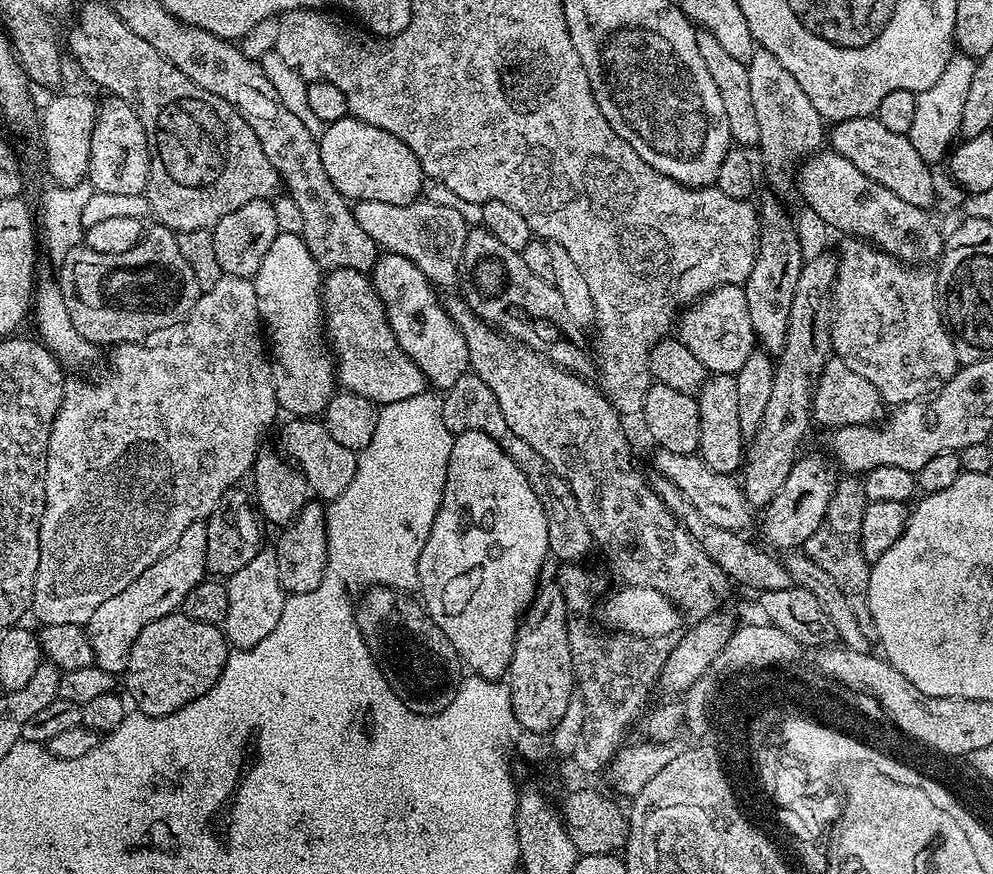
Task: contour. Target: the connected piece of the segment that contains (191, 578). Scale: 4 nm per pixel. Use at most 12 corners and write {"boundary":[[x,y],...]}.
{"boundary":[[205,521],[90,614],[95,667],[127,672],[130,646],[206,579]]}

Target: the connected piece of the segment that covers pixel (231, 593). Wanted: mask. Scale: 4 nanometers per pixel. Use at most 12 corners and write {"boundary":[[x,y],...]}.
{"boundary":[[275,551],[227,577],[225,640],[253,648],[282,618]]}

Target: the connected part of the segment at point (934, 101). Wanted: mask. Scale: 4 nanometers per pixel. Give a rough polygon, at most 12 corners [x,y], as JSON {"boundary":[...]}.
{"boundary":[[953,54],[916,97],[907,135],[930,166],[949,155],[977,61]]}

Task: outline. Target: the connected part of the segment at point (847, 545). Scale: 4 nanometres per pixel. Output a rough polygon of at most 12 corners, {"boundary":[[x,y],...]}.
{"boundary":[[844,478],[824,524],[802,545],[854,605],[876,640],[862,554],[862,514],[870,501],[859,479]]}

